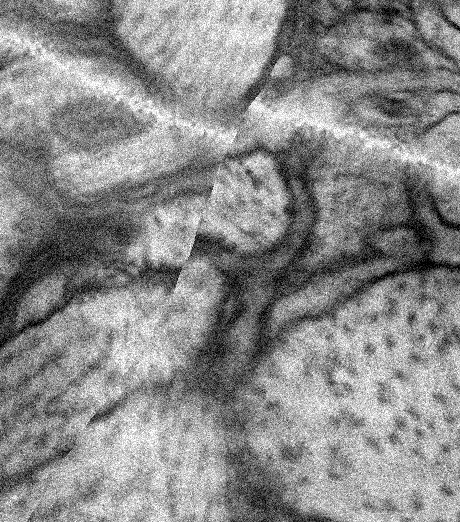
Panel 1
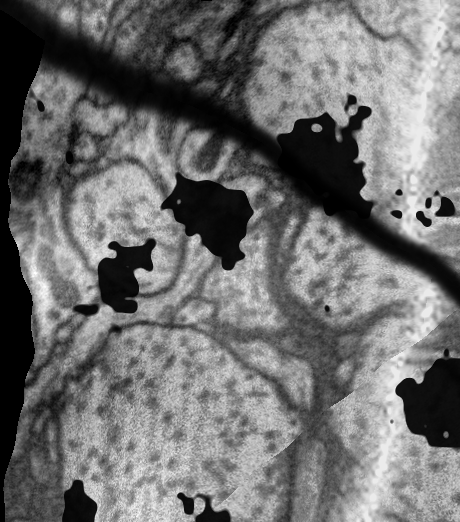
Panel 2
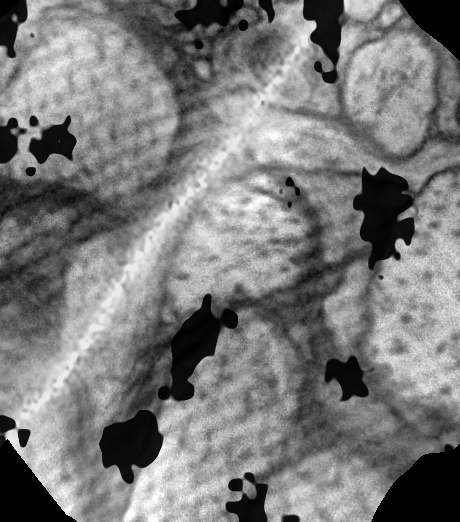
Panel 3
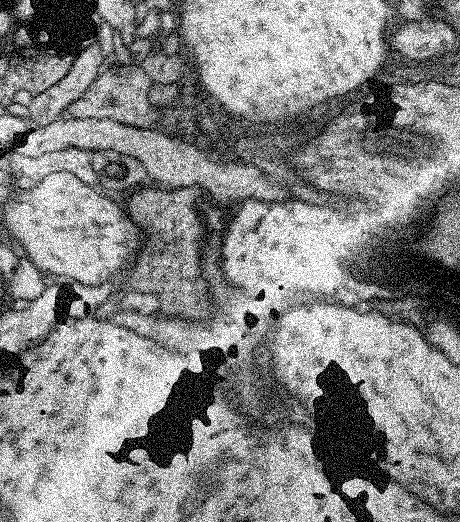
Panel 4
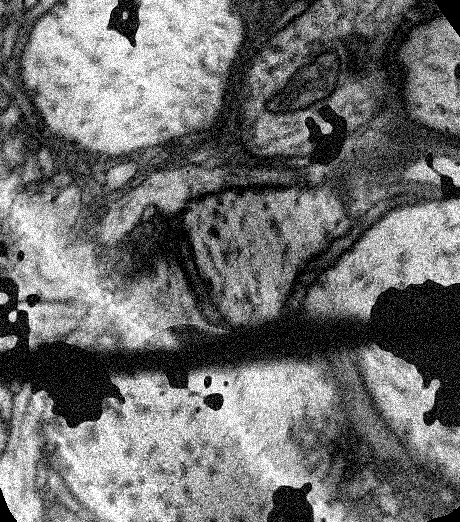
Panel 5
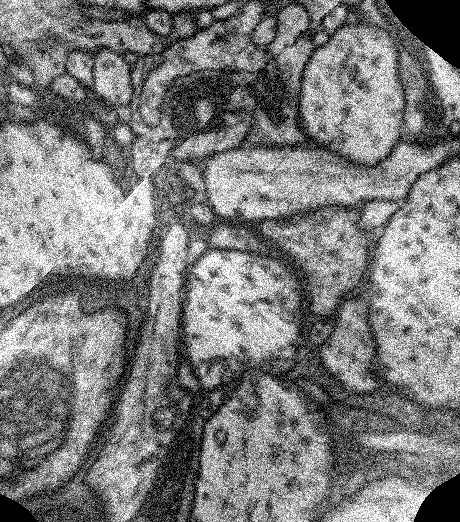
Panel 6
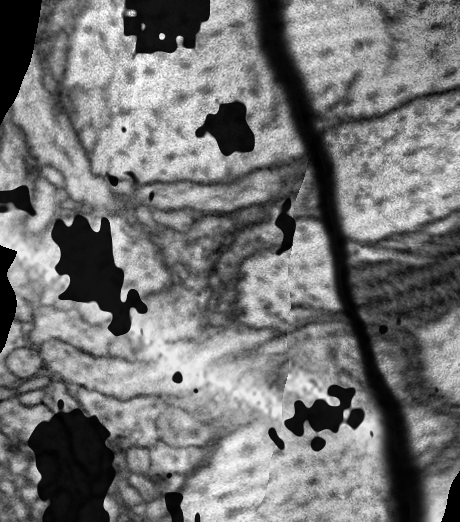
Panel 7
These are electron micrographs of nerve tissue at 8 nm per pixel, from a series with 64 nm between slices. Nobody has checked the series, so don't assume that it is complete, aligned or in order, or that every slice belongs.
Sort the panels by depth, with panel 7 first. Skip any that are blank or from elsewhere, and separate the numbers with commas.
7, 4, 1, 5, 2, 3, 6

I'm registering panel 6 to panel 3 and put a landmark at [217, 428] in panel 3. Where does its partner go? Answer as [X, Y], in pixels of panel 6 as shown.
[252, 478]

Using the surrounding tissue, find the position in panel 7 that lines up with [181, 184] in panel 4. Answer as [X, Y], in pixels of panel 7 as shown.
[179, 341]

